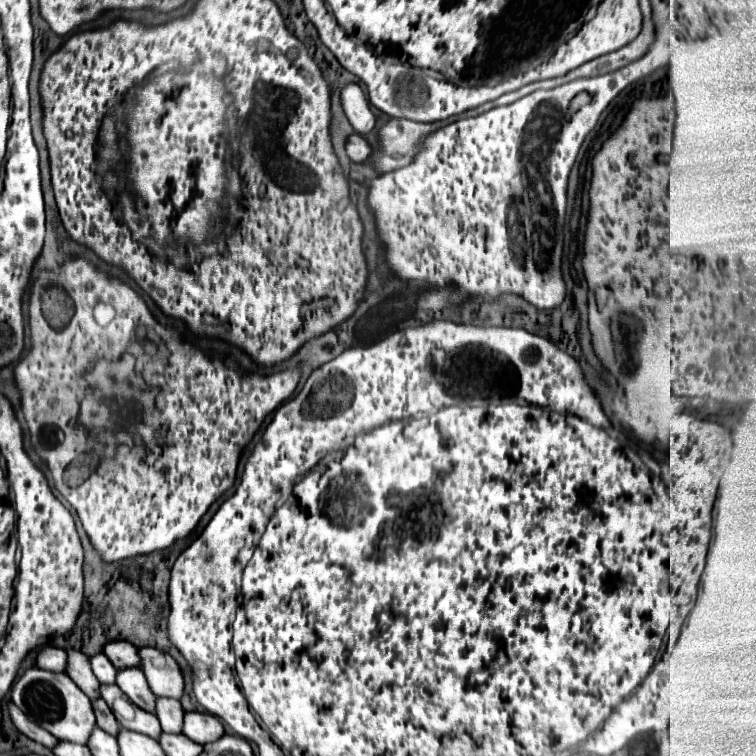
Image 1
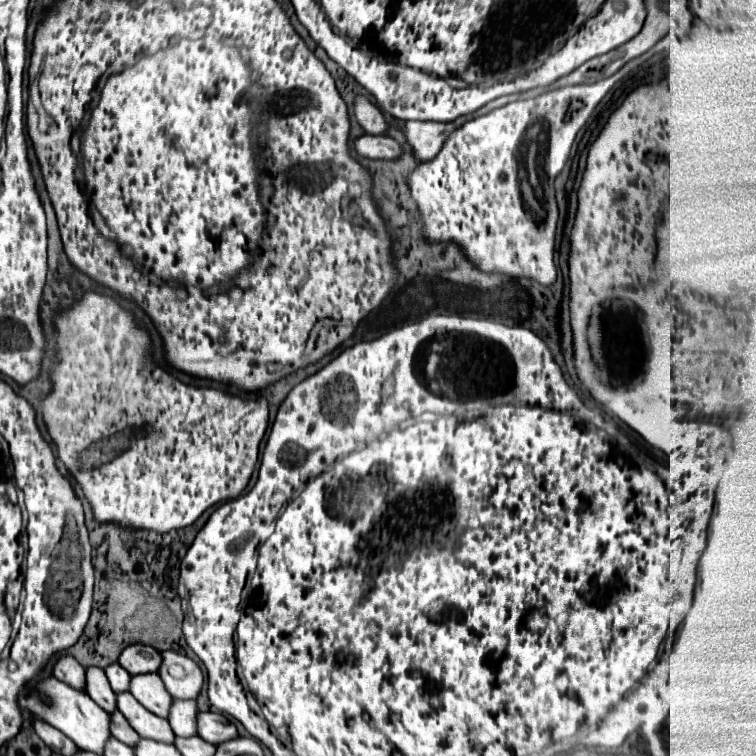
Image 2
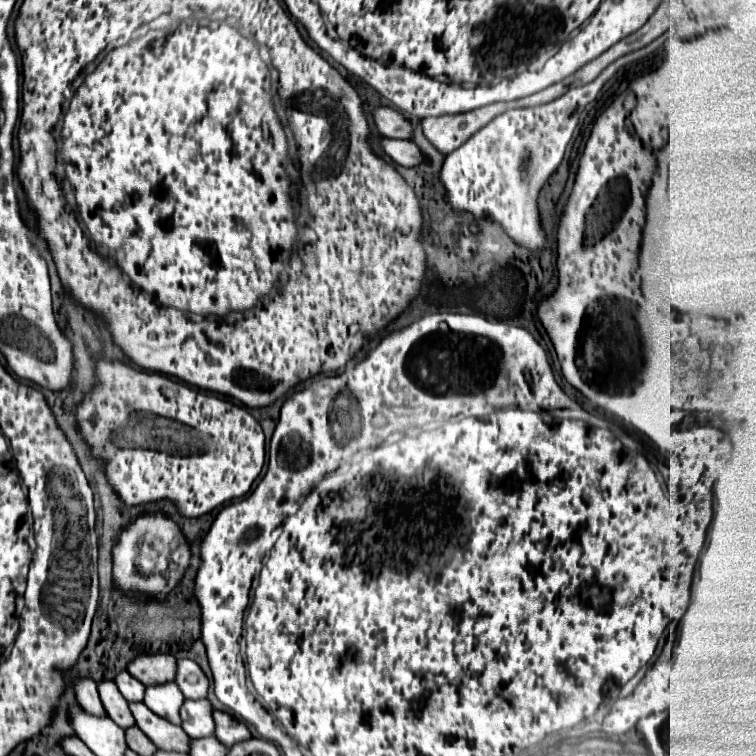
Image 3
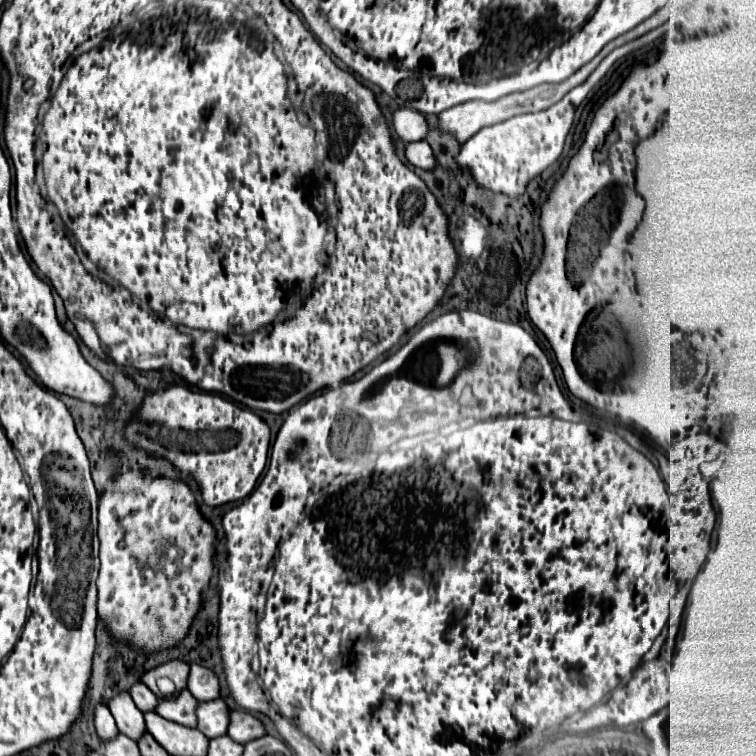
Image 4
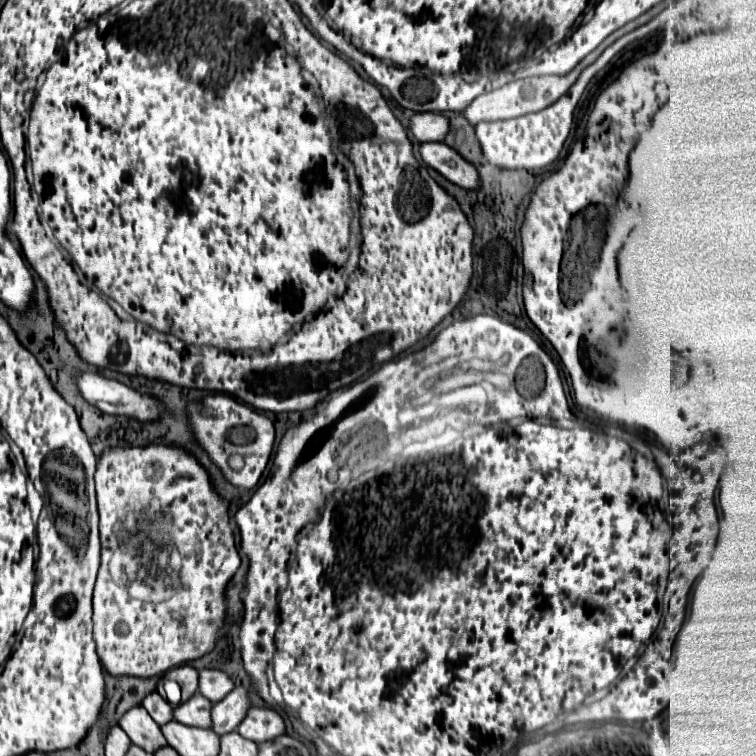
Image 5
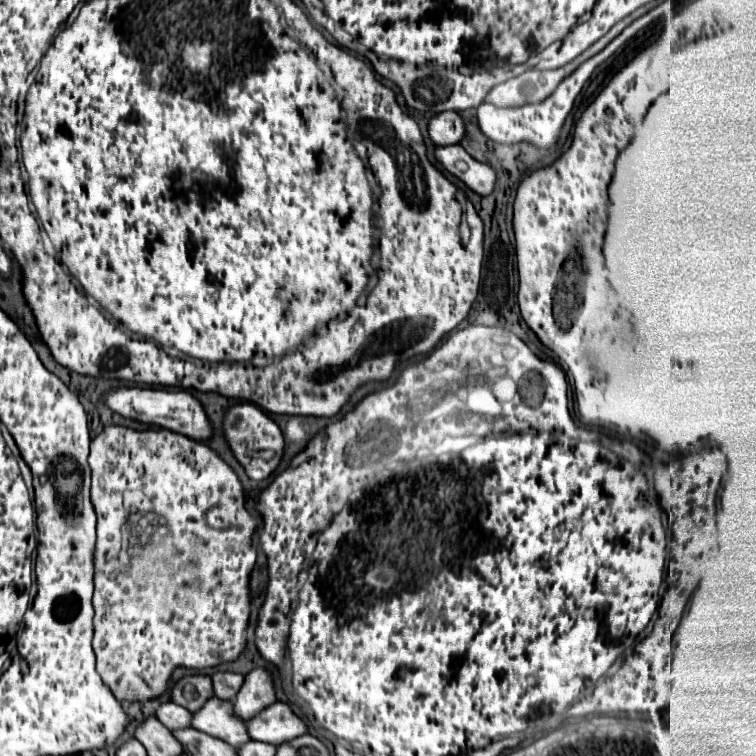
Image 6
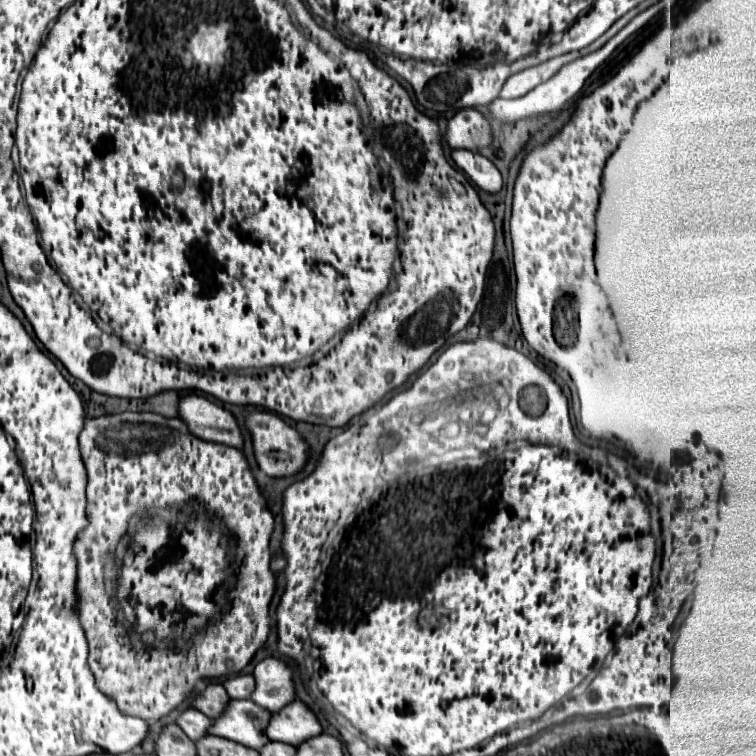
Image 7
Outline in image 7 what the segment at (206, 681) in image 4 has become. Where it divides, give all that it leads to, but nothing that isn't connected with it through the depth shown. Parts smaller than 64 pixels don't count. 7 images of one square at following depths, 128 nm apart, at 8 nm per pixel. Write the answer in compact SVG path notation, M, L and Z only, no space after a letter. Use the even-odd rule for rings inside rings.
M240 674L240 676L228 678L222 686L226 688L230 698L248 698L254 690L254 678L250 674Z

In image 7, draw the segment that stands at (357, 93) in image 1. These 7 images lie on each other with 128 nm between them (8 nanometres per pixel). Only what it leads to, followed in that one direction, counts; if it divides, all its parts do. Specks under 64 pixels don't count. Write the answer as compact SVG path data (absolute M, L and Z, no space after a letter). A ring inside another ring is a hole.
M474 108L458 110L446 126L444 140L450 148L480 150L492 142L488 120Z

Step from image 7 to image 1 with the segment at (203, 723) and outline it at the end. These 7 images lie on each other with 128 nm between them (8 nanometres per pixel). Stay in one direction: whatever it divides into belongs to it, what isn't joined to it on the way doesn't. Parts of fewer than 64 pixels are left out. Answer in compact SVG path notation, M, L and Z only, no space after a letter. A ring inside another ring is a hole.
M104 654L90 656L88 660L90 660L90 666L92 666L94 676L96 676L102 684L114 684L114 678L116 678L116 668L110 664L110 660L108 660Z

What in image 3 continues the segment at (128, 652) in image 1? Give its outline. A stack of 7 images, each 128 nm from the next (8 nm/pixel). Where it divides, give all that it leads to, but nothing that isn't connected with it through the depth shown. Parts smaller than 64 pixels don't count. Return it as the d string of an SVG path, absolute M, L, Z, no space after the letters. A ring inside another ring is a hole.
M154 654L154 656L136 656L132 664L126 668L136 680L140 680L144 686L152 684L164 684L168 680L174 680L176 674L176 658L170 654Z

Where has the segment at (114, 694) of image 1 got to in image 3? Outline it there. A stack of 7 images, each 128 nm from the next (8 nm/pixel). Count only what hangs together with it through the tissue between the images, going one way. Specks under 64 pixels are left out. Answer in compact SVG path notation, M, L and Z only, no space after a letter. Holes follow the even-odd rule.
M130 702L130 712L136 718L136 726L140 726L140 730L154 742L156 748L188 752L190 738L180 726L156 716L142 702Z

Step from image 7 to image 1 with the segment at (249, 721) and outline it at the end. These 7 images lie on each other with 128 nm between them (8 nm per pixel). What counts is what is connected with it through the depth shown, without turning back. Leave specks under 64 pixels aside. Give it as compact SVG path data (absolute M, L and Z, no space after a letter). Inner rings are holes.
M122 668L116 674L116 686L142 710L154 712L156 696L150 692L148 682L140 668Z

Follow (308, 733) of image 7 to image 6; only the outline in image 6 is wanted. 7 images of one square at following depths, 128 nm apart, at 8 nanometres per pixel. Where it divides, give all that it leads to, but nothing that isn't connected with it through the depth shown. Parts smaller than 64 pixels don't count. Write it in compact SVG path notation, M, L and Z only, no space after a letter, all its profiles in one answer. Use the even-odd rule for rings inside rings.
M274 702L246 724L248 736L258 742L284 744L300 734L306 734L306 724L284 702Z

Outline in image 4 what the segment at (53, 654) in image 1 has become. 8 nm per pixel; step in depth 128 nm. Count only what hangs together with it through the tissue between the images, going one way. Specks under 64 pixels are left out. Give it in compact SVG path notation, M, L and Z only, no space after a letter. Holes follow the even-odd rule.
M96 704L94 708L94 726L96 726L96 732L102 740L108 740L112 736L116 736L118 728L116 728L116 722L108 710L106 704Z

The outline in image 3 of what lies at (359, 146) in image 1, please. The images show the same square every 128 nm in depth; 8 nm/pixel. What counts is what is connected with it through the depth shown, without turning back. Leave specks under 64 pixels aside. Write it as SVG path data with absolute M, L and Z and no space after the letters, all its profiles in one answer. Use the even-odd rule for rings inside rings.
M382 138L380 146L400 166L414 166L414 164L420 164L422 160L422 152L418 150L416 144L412 144L412 140Z

